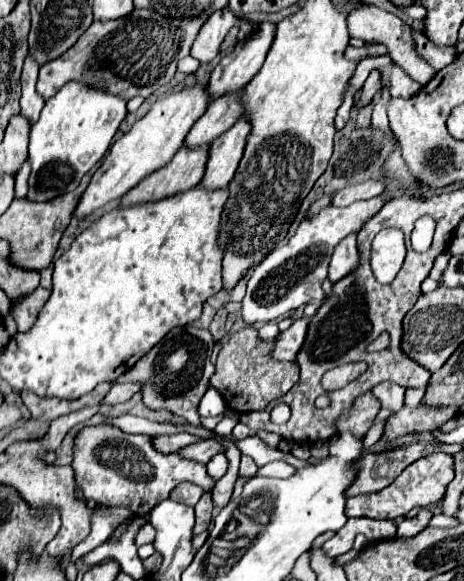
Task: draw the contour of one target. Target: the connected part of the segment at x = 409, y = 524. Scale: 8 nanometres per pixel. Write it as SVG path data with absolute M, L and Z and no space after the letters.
M421 509L415 517L403 519L403 523L397 527L397 537L411 537L411 535L421 533L421 531L429 525L431 517L433 517L433 513L431 513L431 511Z

